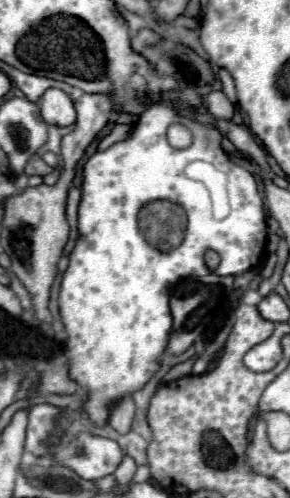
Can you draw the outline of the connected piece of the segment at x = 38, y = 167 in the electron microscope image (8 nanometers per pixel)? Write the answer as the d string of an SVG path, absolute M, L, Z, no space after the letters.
M35 154L35 156L27 162L27 166L25 166L25 174L27 174L27 176L33 176L33 174L45 176L45 174L49 174L49 172L53 172L53 168L47 166L47 164L41 160L39 154Z

